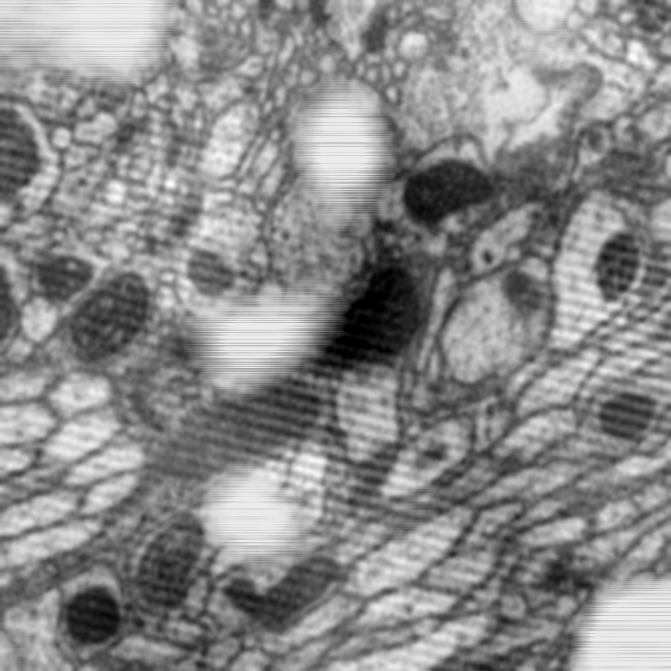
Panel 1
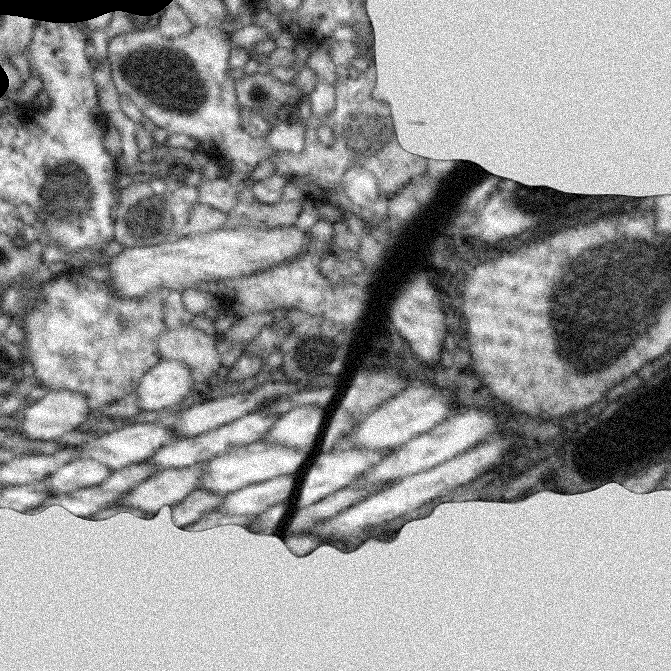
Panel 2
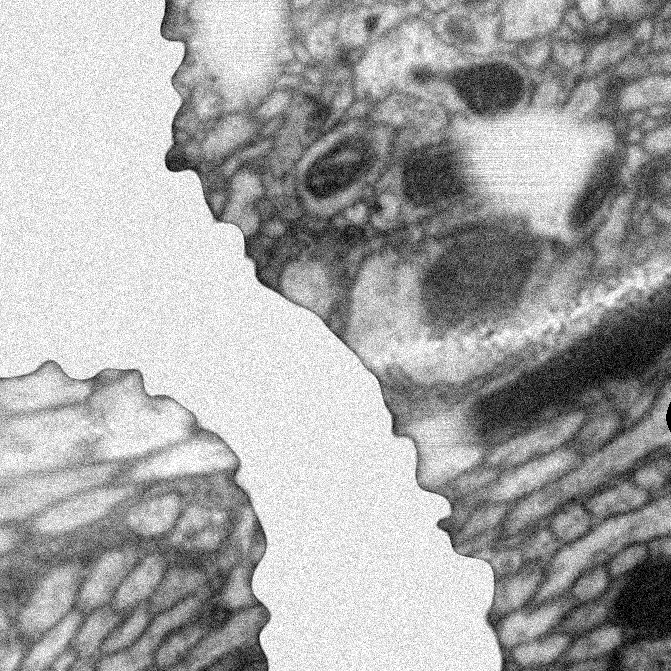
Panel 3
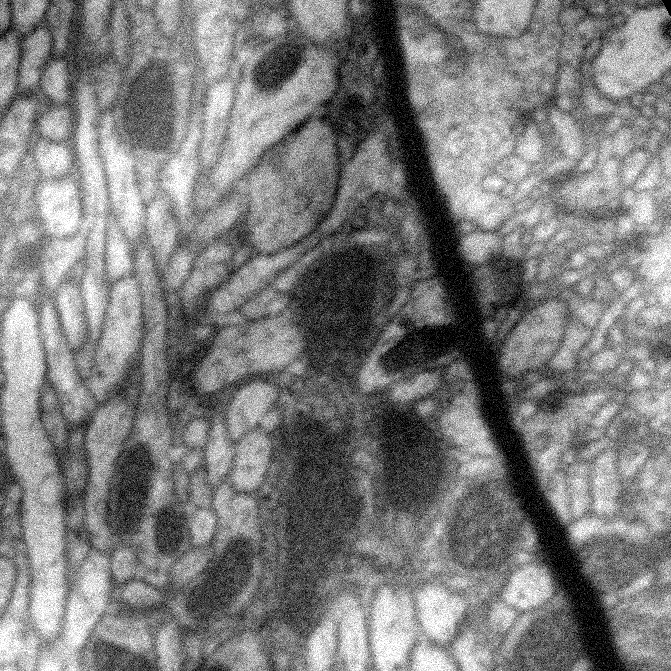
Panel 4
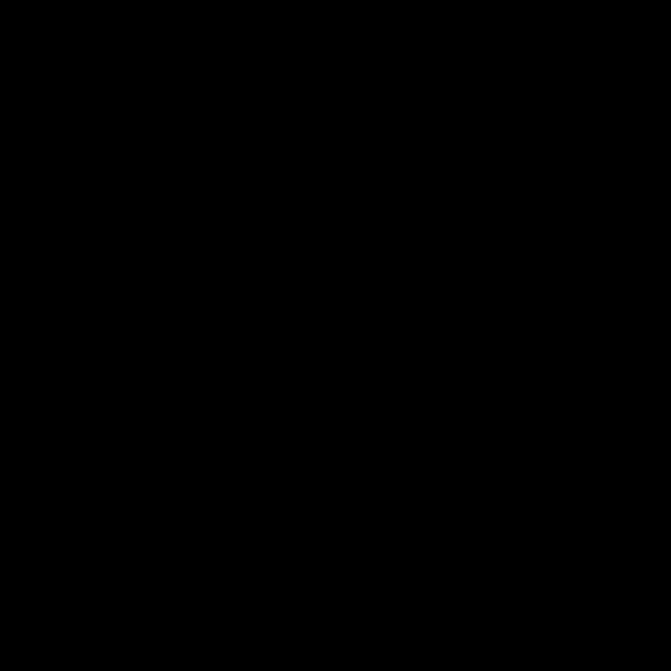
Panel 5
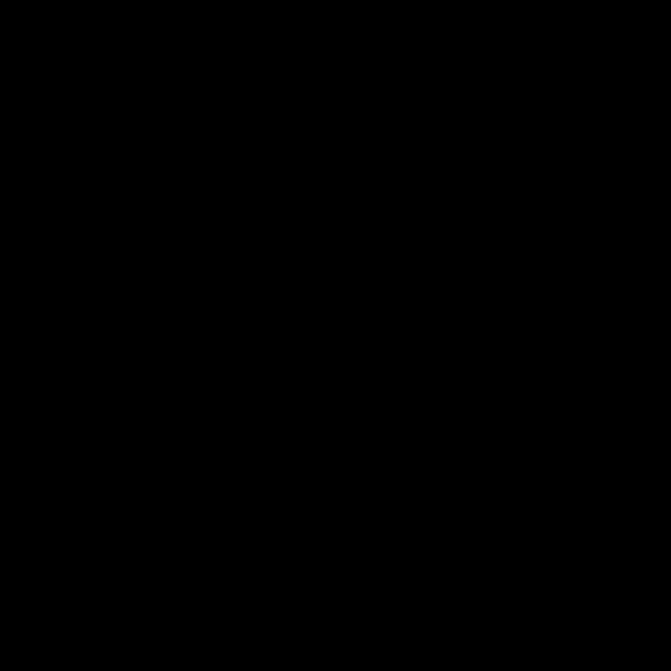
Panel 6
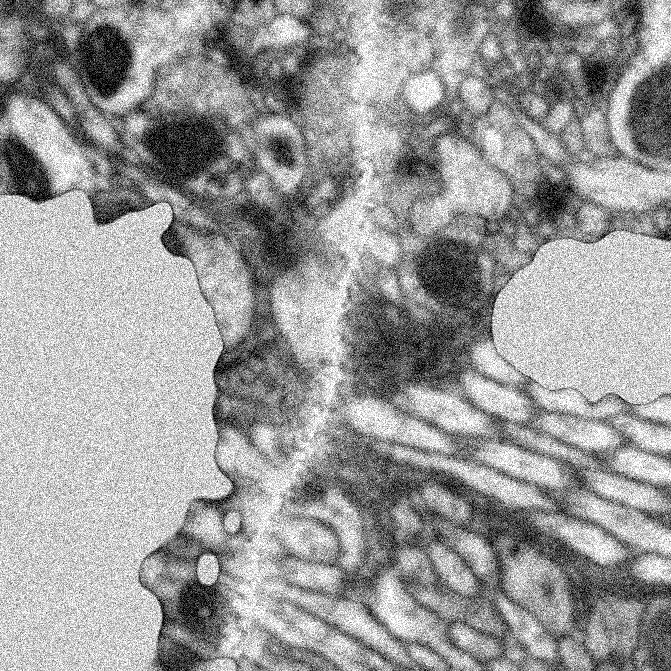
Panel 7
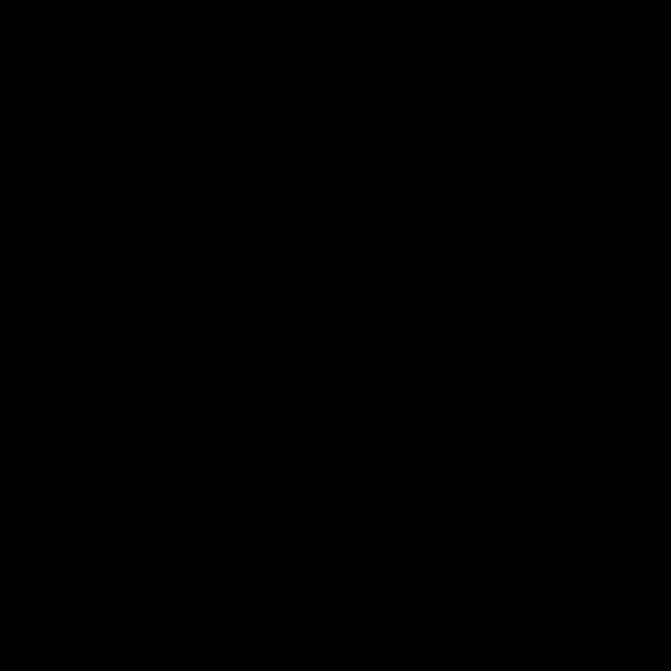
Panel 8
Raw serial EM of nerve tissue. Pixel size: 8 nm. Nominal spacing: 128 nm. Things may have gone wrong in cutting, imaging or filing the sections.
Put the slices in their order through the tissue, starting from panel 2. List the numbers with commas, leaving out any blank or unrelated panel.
2, 3, 7, 1, 4

